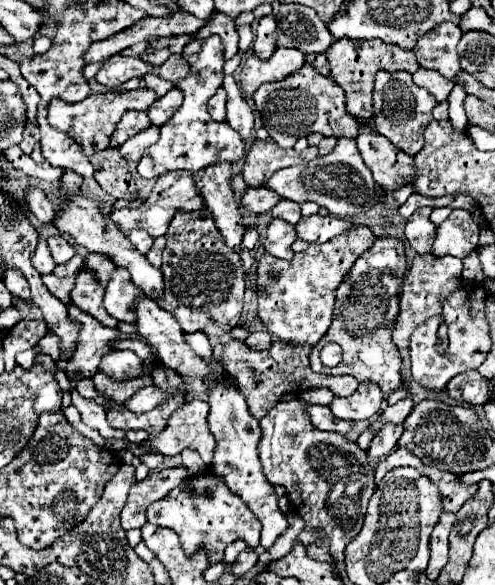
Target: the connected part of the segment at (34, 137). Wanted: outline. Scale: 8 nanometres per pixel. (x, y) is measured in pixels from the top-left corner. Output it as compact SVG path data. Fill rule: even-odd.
M26 124L26 130L24 130L24 138L22 138L22 144L20 144L20 150L24 154L30 154L34 150L34 146L38 144L40 140L40 132L38 128L34 128L32 124Z

